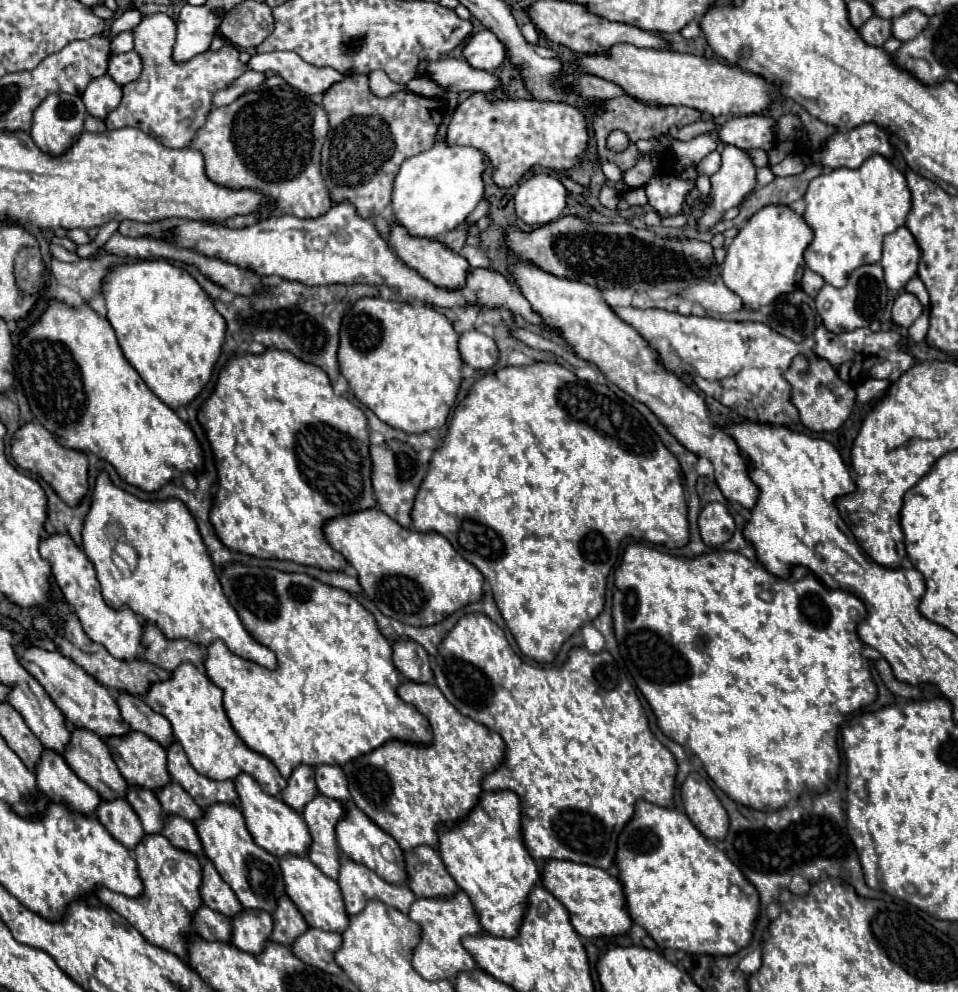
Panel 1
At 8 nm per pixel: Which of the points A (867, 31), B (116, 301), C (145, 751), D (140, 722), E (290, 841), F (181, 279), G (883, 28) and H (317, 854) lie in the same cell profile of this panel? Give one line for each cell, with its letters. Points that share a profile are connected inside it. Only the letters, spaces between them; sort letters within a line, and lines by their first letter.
A G
B F
C
D
E
H

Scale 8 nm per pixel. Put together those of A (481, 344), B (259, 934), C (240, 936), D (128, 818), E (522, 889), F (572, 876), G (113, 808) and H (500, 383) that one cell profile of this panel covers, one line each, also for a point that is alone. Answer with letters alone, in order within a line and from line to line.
A
B C
D G
E
F
H

